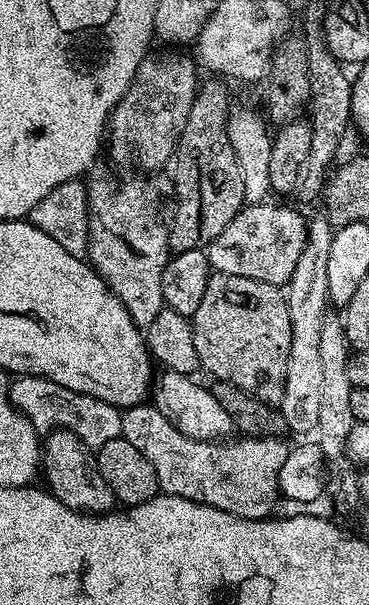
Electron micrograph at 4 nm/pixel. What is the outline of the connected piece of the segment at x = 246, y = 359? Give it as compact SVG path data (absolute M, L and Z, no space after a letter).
M219 273L209 274L202 305L190 317L194 333L194 349L200 358L201 368L209 371L213 380L238 385L258 401L279 405L286 389L286 361L290 357L290 309L285 292L280 287L264 284L250 277L234 277Z

